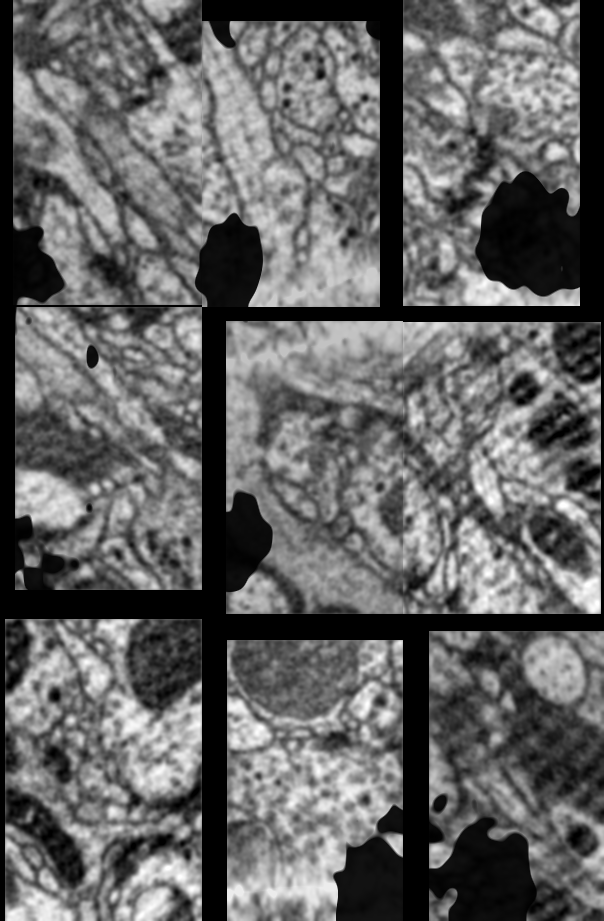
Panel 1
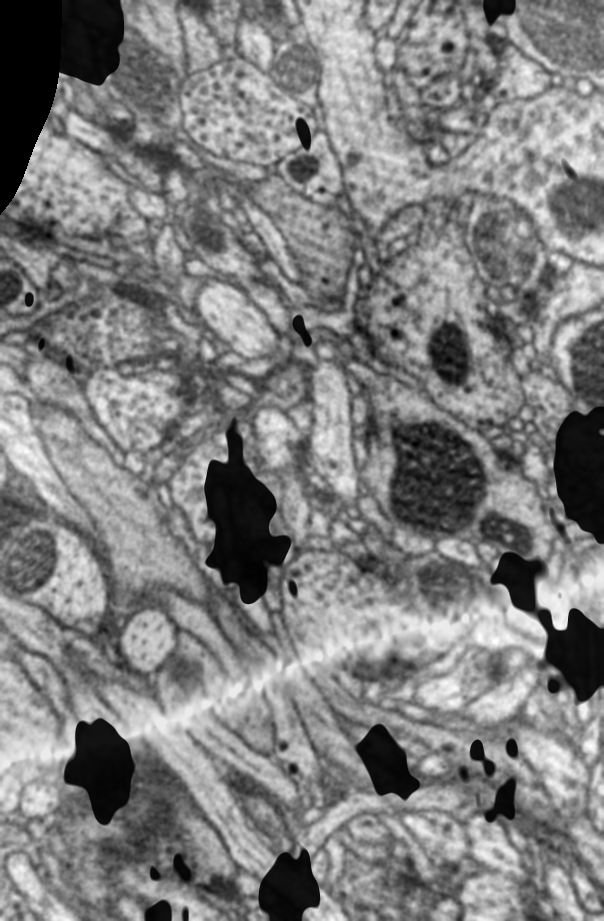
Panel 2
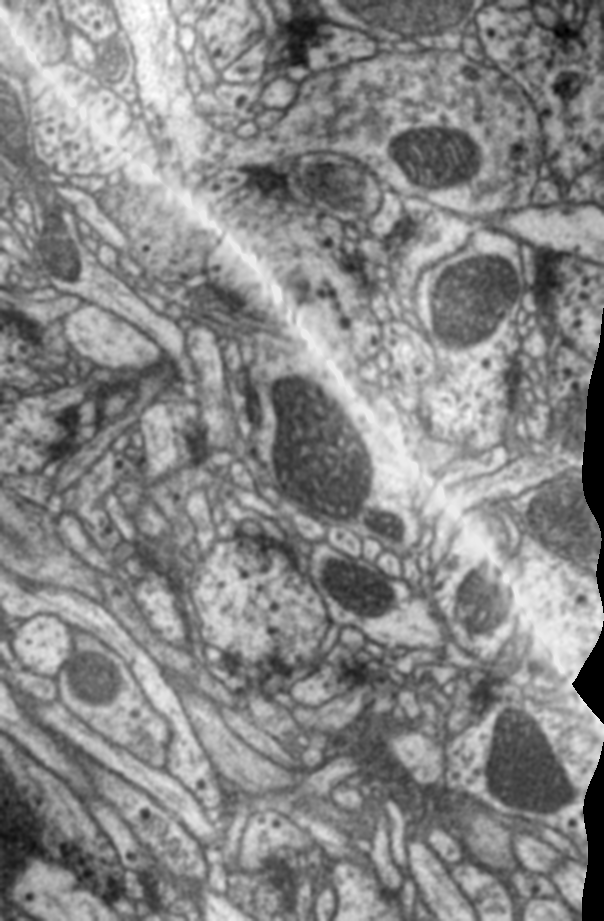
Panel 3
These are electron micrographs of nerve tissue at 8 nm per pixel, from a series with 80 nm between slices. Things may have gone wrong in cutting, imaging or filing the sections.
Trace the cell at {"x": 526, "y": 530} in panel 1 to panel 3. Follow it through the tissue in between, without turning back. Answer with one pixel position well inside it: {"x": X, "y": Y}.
{"x": 358, "y": 595}

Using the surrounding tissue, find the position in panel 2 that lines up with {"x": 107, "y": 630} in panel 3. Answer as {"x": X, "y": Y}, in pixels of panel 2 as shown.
{"x": 198, "y": 622}

